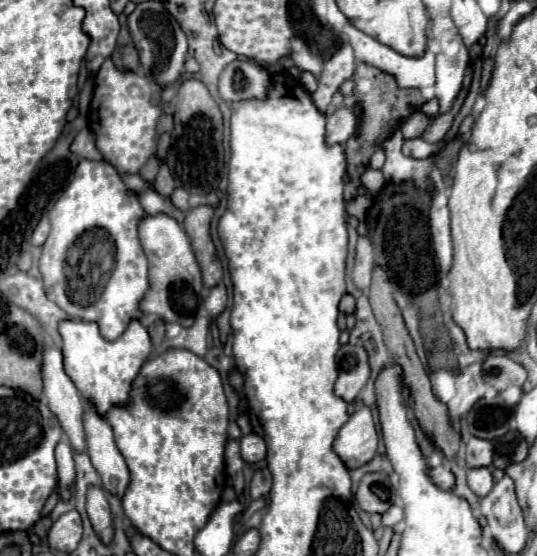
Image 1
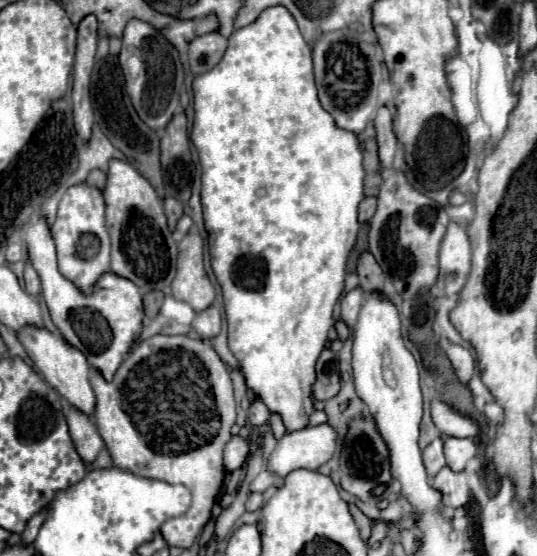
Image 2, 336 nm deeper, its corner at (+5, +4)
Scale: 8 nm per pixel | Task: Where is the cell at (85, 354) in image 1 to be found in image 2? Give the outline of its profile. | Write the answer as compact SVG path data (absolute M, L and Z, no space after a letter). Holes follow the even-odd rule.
M36 219L32 225L24 227L24 241L30 261L40 275L42 297L48 305L52 323L58 327L64 339L72 343L72 347L76 347L86 355L92 369L100 371L104 379L112 379L118 365L124 361L130 347L138 341L142 333L144 309L142 309L140 289L128 279L122 279L114 273L104 273L96 283L94 293L84 297L74 287L74 283L64 279L62 273L58 271L54 241L50 237L50 229L44 219Z

